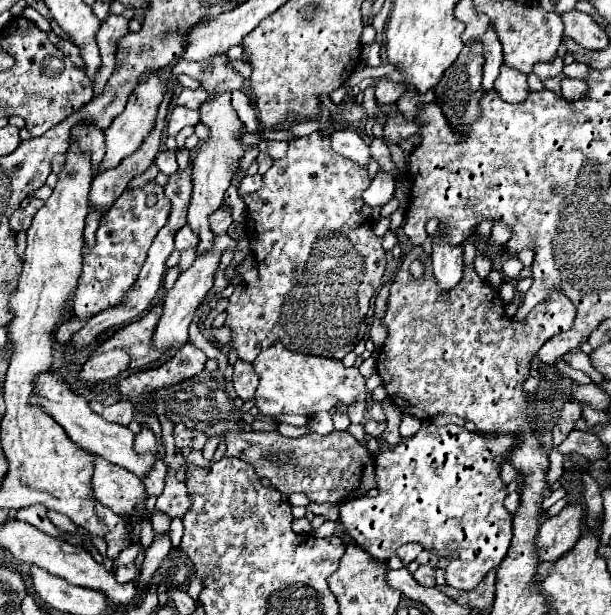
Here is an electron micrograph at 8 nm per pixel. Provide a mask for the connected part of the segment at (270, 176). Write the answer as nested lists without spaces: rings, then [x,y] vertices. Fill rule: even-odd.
[[[314,131],[308,137],[294,139],[286,157],[274,161],[264,173],[262,187],[244,195],[244,203],[250,211],[246,217],[248,237],[260,279],[256,283],[244,282],[235,286],[226,309],[226,325],[232,329],[232,347],[242,361],[252,363],[260,351],[278,341],[296,353],[344,359],[344,355],[366,337],[370,297],[382,285],[386,267],[382,239],[376,237],[372,229],[362,227],[364,224],[373,225],[360,215],[364,205],[362,193],[368,187],[370,179],[366,169],[332,151],[330,135]]]

